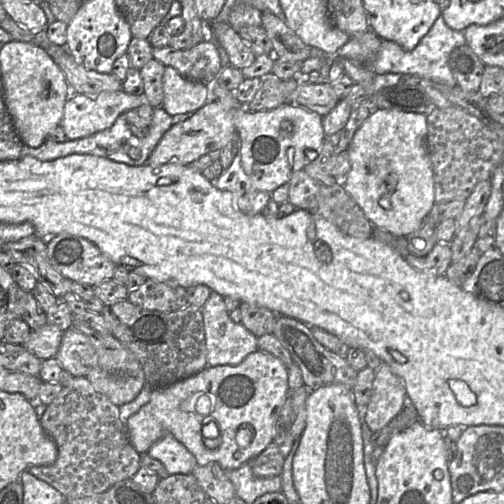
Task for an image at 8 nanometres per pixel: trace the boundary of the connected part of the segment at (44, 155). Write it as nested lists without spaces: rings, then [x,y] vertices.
[[[161,106],[154,108],[154,115],[149,125],[147,136],[139,138],[135,136],[129,127],[129,123],[124,114],[121,114],[114,124],[103,131],[90,136],[68,140],[62,143],[47,140],[40,147],[32,148],[23,145],[22,157],[32,156],[40,161],[52,161],[70,154],[91,154],[100,157],[106,157],[112,161],[124,163],[131,166],[141,166],[146,164],[149,156],[165,132],[173,125],[173,117],[168,114]]]

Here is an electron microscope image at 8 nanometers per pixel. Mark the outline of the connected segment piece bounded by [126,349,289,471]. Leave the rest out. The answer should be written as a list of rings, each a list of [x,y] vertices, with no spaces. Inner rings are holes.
[[[258,349],[238,365],[206,367],[198,374],[168,387],[153,388],[149,402],[129,417],[126,423],[127,435],[136,451],[145,454],[158,440],[170,433],[194,455],[198,466],[218,463],[225,471],[235,470],[261,454],[273,441],[278,415],[288,397],[288,368],[274,355]],[[210,422],[217,424],[219,430],[219,445],[213,449],[206,447],[202,435],[202,428]],[[244,428],[248,428],[251,433],[247,447],[240,448],[237,432]]]

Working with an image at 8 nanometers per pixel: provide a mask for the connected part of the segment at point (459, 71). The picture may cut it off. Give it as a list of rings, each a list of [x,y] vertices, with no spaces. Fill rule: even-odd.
[[[467,45],[455,48],[449,59],[457,86],[467,92],[478,92],[486,65]]]

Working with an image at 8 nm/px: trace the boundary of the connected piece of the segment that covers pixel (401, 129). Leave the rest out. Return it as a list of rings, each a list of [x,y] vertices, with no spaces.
[[[376,110],[356,131],[348,148],[351,168],[342,179],[346,192],[361,207],[374,228],[405,236],[417,231],[435,204],[432,162],[427,147],[427,116],[419,113]]]

